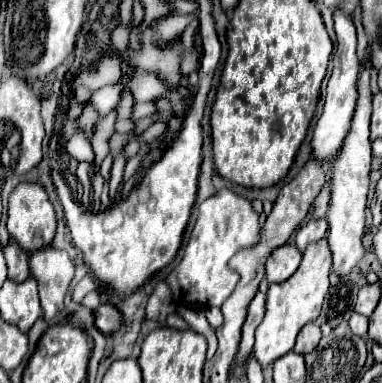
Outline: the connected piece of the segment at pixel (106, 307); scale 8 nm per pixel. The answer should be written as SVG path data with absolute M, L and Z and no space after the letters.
M105 302L95 310L95 324L105 336L111 336L121 326L121 312L113 304Z

